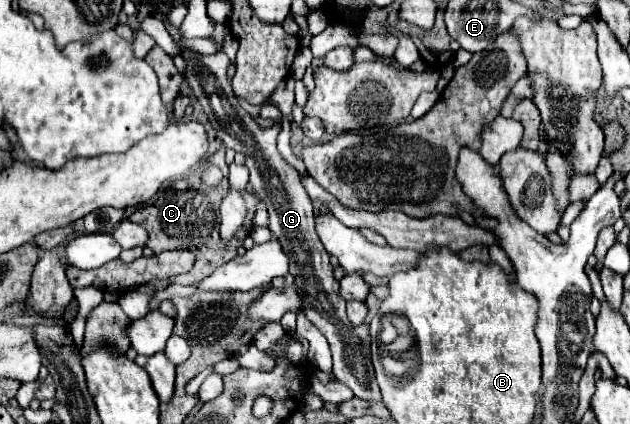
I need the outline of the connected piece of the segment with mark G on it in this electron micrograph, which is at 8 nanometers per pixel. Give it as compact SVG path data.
M189 53L183 55L187 61L185 79L189 81L193 95L201 103L209 123L213 125L217 137L235 151L245 153L245 165L251 173L251 185L257 195L265 201L269 211L269 229L277 235L283 251L289 257L289 273L295 277L295 285L299 287L303 309L307 319L325 335L333 353L333 373L345 383L355 397L359 399L375 399L379 401L379 385L375 381L375 371L371 365L371 337L369 325L353 325L345 313L345 299L339 291L339 281L331 267L329 253L323 249L317 233L315 233L315 215L313 203L305 193L299 173L293 165L289 165L277 151L277 135L279 127L261 129L251 115L237 103L235 93L227 81L227 57L193 57Z

